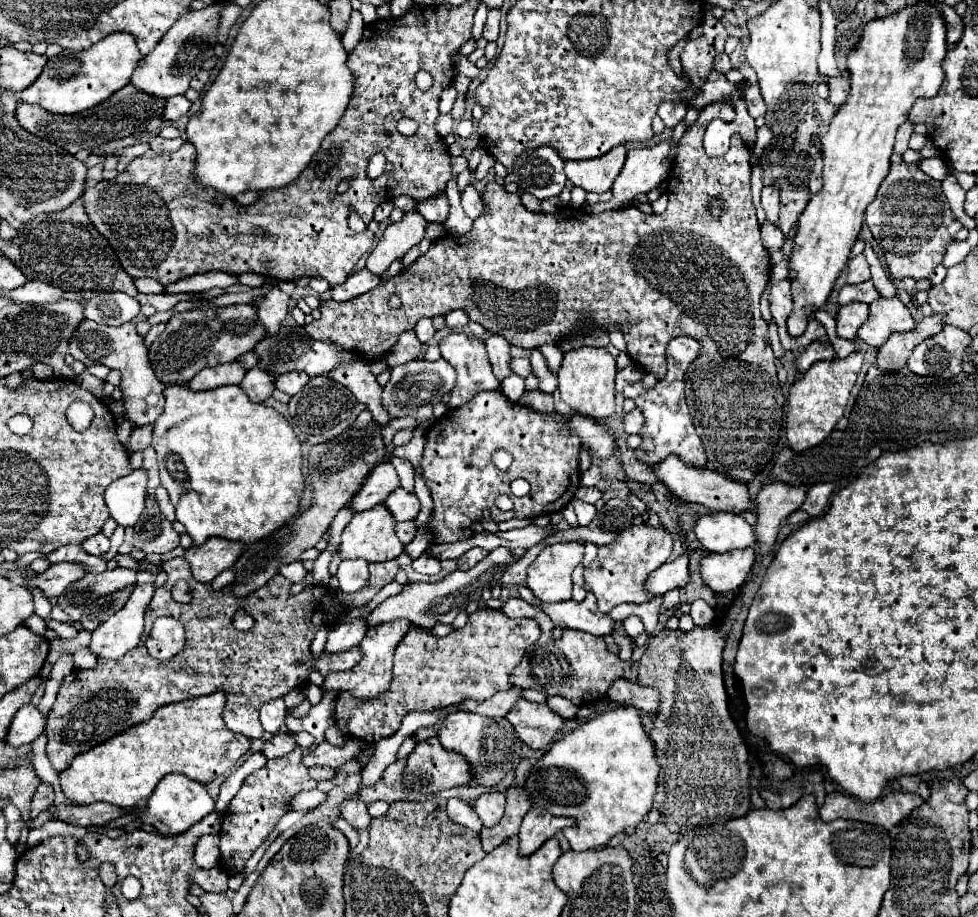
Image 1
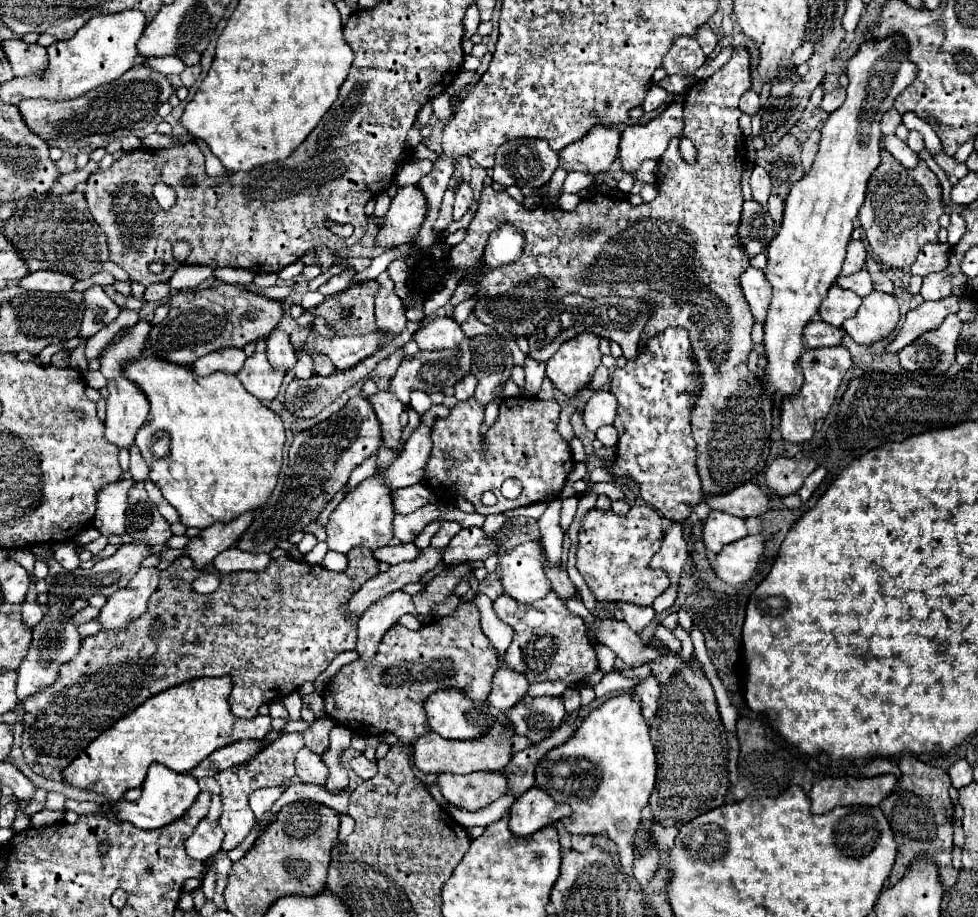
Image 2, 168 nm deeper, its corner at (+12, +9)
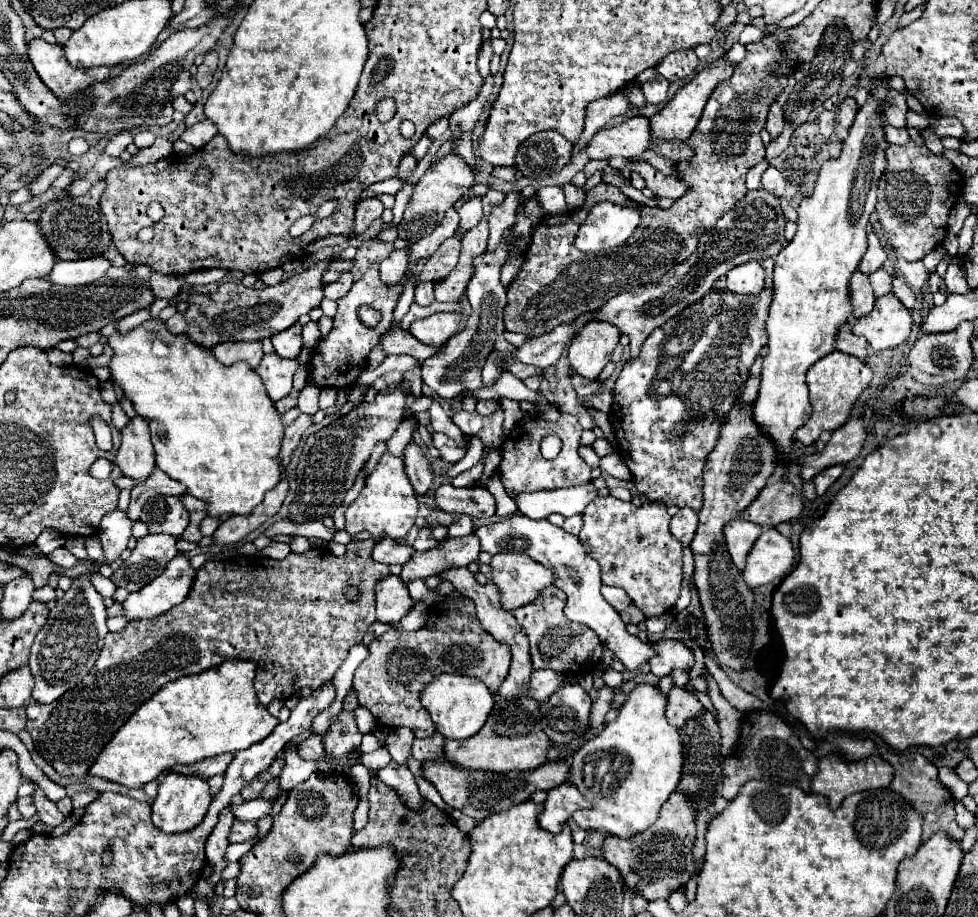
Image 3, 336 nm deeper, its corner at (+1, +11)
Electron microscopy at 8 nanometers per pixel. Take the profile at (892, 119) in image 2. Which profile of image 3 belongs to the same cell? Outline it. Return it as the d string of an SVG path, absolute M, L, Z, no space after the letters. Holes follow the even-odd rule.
M889 91L881 103L881 111L887 117L889 125L893 127L905 127L905 113L909 111L905 97L899 91Z

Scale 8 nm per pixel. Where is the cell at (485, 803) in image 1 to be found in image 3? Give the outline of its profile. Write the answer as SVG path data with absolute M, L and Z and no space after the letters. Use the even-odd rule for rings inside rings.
M559 757L559 761L547 761L545 765L541 765L535 771L511 771L511 773L501 773L501 775L495 775L491 771L461 769L461 767L455 767L453 763L449 763L447 759L433 761L433 763L423 761L423 765L421 765L423 777L435 785L435 789L441 793L443 801L449 807L467 813L475 821L483 821L493 813L499 813L517 803L523 803L539 789L547 791L547 789L553 789L555 785L565 783L569 777L569 767L571 767L571 763L565 757Z

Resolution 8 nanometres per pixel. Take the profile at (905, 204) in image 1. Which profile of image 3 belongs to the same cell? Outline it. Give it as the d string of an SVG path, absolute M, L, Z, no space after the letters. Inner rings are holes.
M913 139L905 145L889 145L885 149L887 169L879 179L877 213L883 231L907 261L921 261L931 249L939 247L947 235L947 217L957 201L959 189L955 181L961 181L957 167L941 155L933 155L925 145L917 145Z

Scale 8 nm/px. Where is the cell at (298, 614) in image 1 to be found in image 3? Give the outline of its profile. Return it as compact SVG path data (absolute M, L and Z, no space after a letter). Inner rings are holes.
M351 541L343 557L335 557L327 547L311 547L303 555L289 553L285 559L265 559L263 555L229 557L205 563L193 581L191 593L181 605L155 619L129 621L119 633L107 633L99 661L87 677L61 699L41 705L27 705L27 725L39 755L61 775L87 775L113 733L163 685L185 675L201 673L227 659L249 659L257 663L255 689L263 705L273 699L285 701L301 689L319 689L331 681L345 661L351 645L363 641L367 627L375 621L375 583L387 577L389 567L371 559L375 541ZM353 585L361 591L359 603L345 599L345 589Z

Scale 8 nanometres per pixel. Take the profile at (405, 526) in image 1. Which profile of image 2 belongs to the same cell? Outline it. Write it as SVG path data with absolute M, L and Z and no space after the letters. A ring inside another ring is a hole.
M426 503L424 507L416 509L414 513L408 515L396 515L392 529L394 537L398 537L402 543L414 541L414 537L430 523L436 519L446 519L446 521L458 521L464 527L482 527L484 525L484 515L480 513L462 513L458 507L448 505L448 503Z

